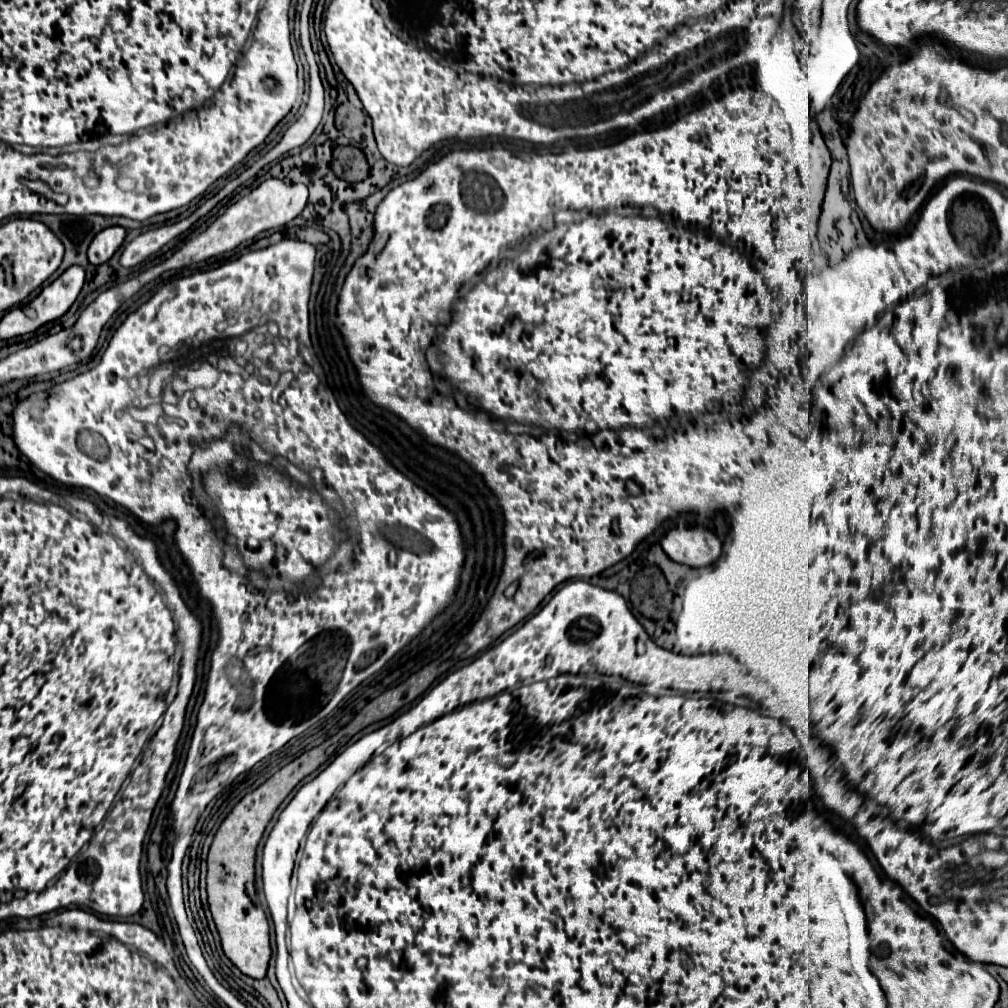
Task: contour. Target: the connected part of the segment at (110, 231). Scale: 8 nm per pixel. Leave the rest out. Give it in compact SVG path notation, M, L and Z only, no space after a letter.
M110 226L98 232L98 236L94 236L94 240L90 242L88 260L92 264L104 264L120 248L120 244L124 242L124 236L126 236L126 230L122 226Z

